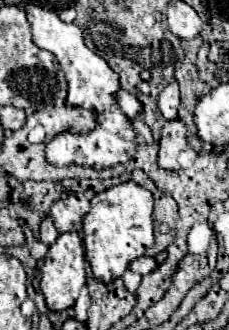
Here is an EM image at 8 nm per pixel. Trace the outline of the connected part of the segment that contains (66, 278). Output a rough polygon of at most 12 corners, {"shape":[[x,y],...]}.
{"shape":[[61,233],[41,267],[51,311],[73,307],[85,285],[83,239]]}

